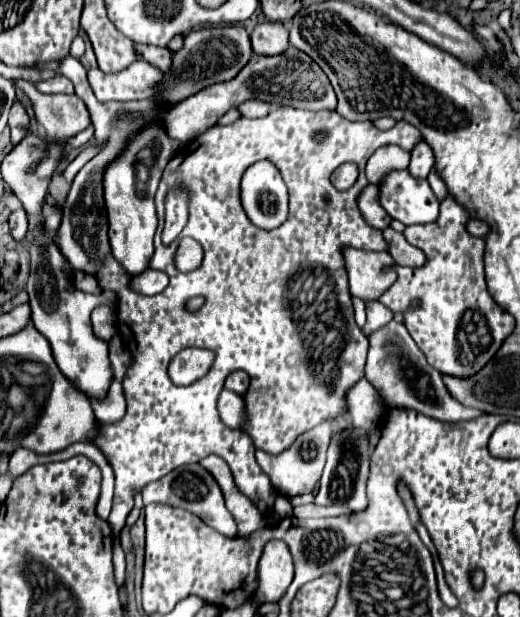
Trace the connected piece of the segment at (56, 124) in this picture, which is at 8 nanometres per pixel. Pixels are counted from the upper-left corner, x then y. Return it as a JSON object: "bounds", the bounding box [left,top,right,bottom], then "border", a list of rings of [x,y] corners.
{"bounds":[16,81,90,142],"border":[[[20,81],[20,83],[16,83],[16,87],[20,87],[20,89],[24,89],[25,94],[28,96],[28,98],[32,102],[33,109],[34,111],[36,111],[36,118],[37,118],[38,125],[39,125],[38,135],[39,137],[42,137],[42,139],[46,139],[46,141],[48,142],[55,142],[55,141],[51,141],[50,139],[60,139],[60,137],[72,137],[72,135],[76,135],[76,133],[84,131],[84,129],[86,129],[86,127],[90,125],[90,115],[88,115],[88,109],[86,109],[86,105],[82,103],[82,99],[80,99],[78,95],[74,95],[74,93],[72,93],[72,95],[64,95],[64,93],[58,93],[58,95],[44,95],[44,93],[40,93],[40,91],[36,91],[35,85],[29,81]]]}

